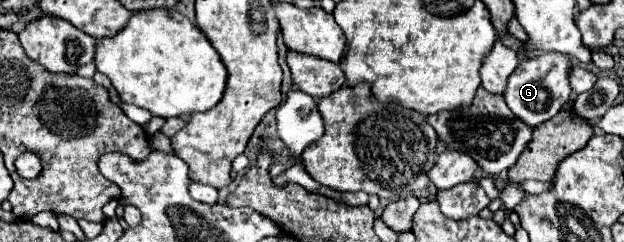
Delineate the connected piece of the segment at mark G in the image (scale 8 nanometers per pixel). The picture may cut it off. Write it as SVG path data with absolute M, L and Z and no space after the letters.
M545 52L533 58L525 58L515 72L509 76L507 86L505 86L505 102L507 106L523 120L525 124L539 126L541 122L551 120L569 100L571 96L571 84L569 84L569 72L575 66L575 60L571 54L561 54L561 52Z

